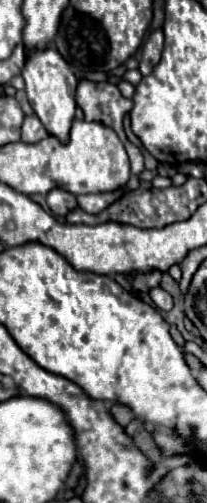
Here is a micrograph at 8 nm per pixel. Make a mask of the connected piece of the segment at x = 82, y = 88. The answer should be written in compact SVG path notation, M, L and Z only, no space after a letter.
M81 78L77 86L77 106L83 110L87 122L101 122L117 132L119 140L123 142L129 154L131 170L141 170L141 172L145 170L143 150L135 146L123 130L123 116L131 110L133 102L121 94L117 85Z

